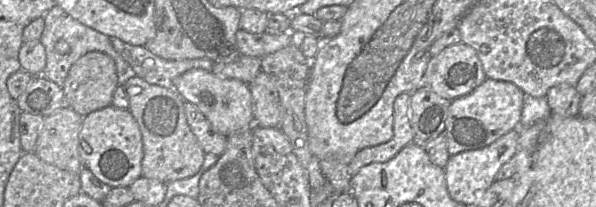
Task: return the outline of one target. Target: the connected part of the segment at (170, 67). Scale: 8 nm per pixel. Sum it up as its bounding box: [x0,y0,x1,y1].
[110,38,213,89]

